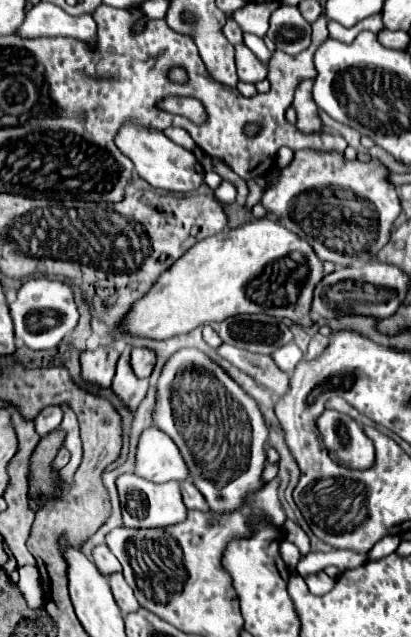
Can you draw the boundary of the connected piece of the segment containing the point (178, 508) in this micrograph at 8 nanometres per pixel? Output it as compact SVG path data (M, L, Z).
M125 472L117 480L117 492L119 492L119 502L121 502L121 514L123 514L123 524L133 526L133 528L155 528L155 526L167 526L167 524L177 524L183 520L187 514L183 502L181 502L181 492L179 492L179 482L165 482L165 484L153 484L137 474Z

